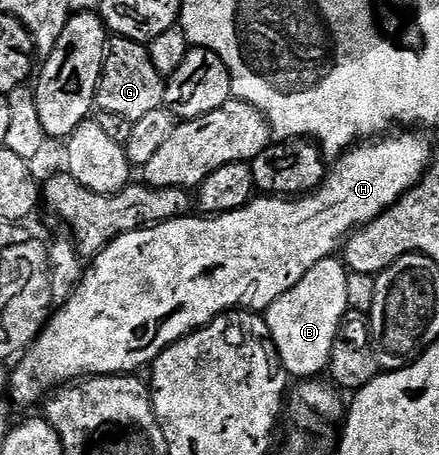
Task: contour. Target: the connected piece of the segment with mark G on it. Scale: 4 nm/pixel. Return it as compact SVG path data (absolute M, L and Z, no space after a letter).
M115 35L107 38L100 82L96 88L96 105L103 112L122 115L130 122L142 119L142 115L150 115L150 111L164 105L165 84L165 74L154 67L145 42Z

